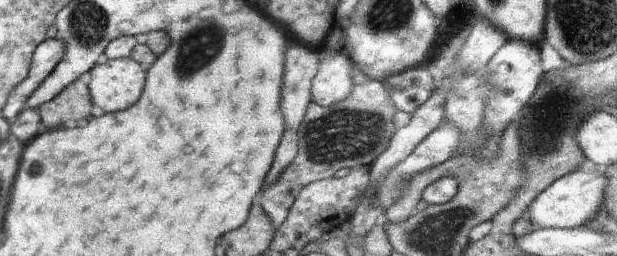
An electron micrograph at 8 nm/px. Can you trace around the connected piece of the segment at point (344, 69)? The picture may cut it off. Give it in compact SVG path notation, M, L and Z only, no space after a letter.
M346 53L332 57L321 55L318 73L312 80L311 101L330 107L350 97L355 86L351 75L356 69L354 61Z

